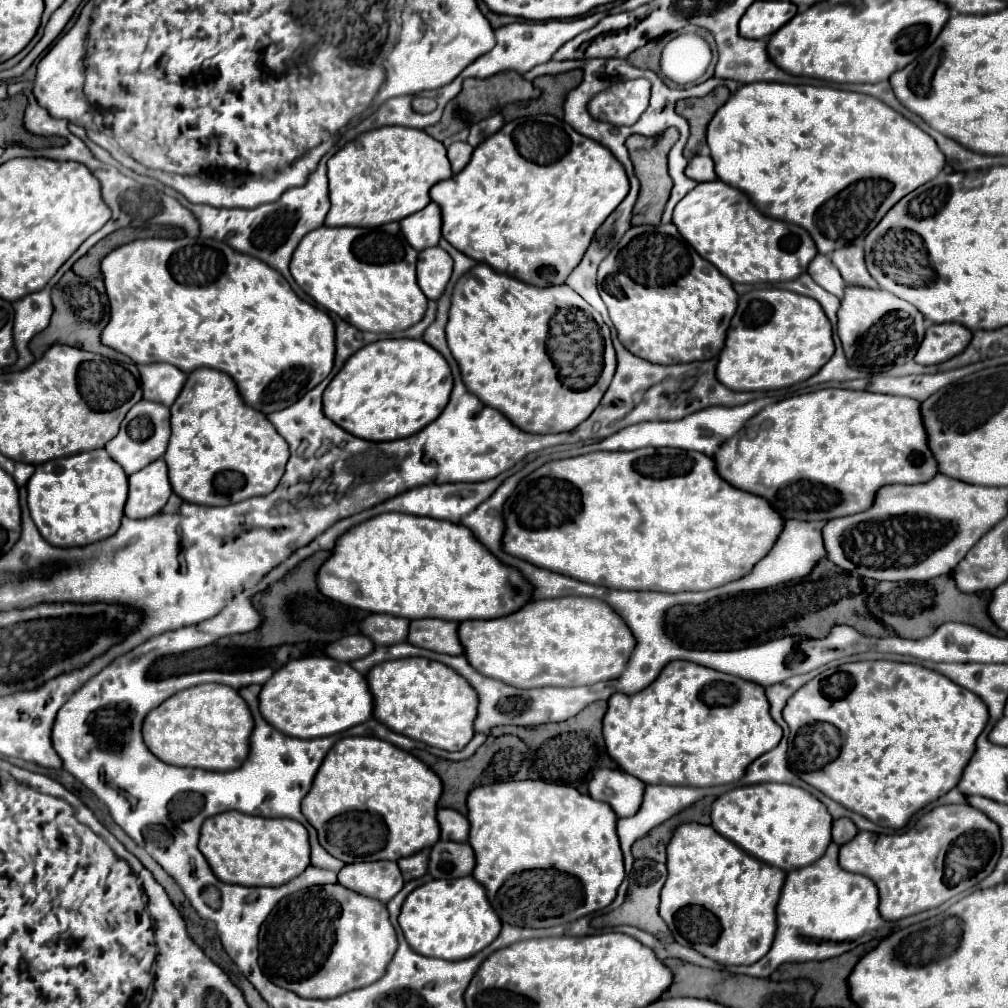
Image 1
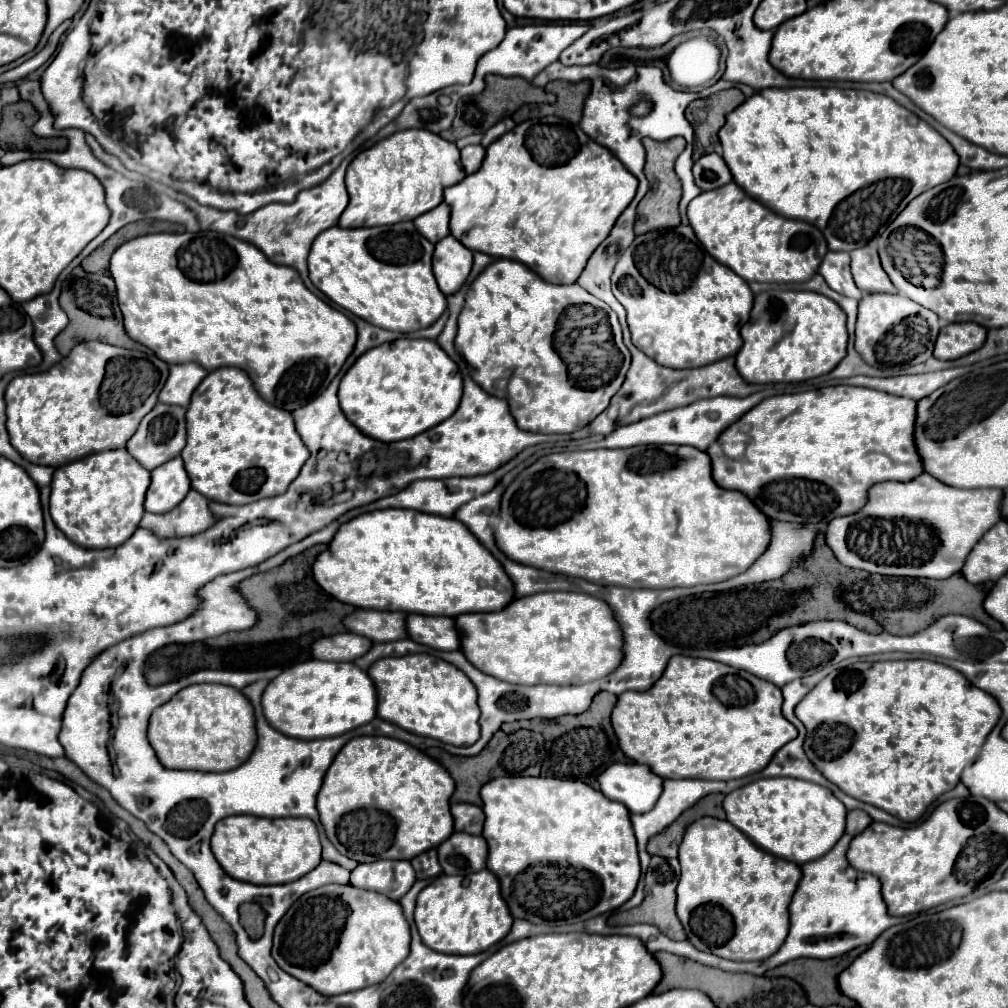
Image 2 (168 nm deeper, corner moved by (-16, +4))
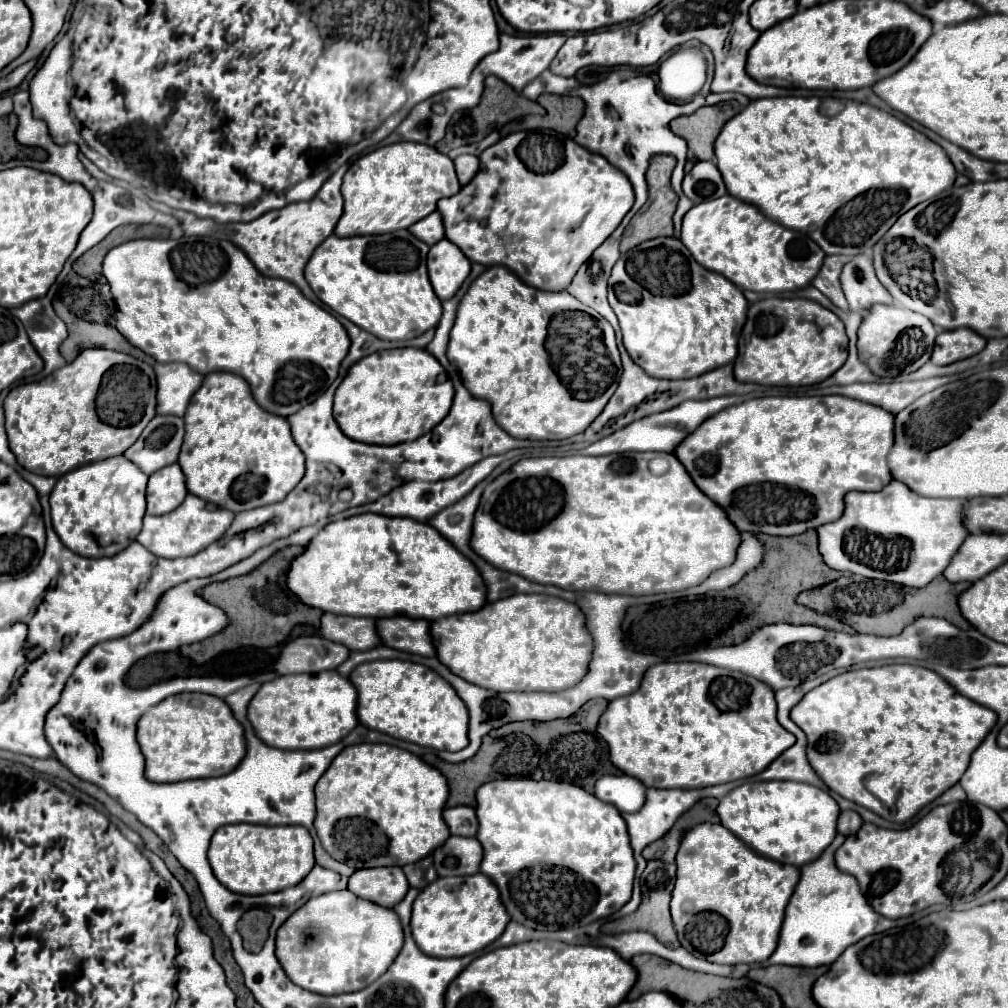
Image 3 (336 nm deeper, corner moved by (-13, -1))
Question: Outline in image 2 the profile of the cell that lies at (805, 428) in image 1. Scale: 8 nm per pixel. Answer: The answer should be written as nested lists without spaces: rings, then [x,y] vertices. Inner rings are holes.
[[[824,387],[818,391],[806,391],[806,393],[794,393],[794,395],[776,395],[768,397],[762,403],[758,403],[750,413],[740,417],[736,423],[732,423],[716,443],[708,447],[708,455],[712,459],[712,475],[714,481],[724,489],[736,489],[746,493],[754,505],[764,511],[772,521],[792,521],[792,523],[828,523],[834,517],[852,515],[860,511],[868,503],[868,489],[880,481],[912,481],[918,475],[924,473],[924,463],[920,461],[920,455],[916,453],[916,441],[914,441],[914,425],[916,425],[916,401],[910,397],[896,397],[884,391],[874,391],[866,387]]]

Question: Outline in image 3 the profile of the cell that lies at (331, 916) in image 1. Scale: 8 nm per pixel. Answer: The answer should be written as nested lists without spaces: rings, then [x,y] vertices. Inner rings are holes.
[[[349,890],[321,894],[303,904],[277,930],[277,958],[293,984],[333,996],[363,990],[395,960],[403,946],[399,916]]]

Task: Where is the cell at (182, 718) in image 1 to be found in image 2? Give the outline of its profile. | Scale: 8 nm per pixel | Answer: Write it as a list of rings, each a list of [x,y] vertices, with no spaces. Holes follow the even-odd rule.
[[[220,671],[218,683],[204,683],[204,685],[190,685],[184,687],[180,693],[176,693],[168,703],[160,705],[152,717],[148,727],[148,741],[154,747],[160,761],[164,761],[170,769],[196,769],[196,771],[232,771],[238,765],[242,765],[256,747],[256,719],[252,703],[244,697],[240,689],[240,681],[236,681],[236,673],[240,671]]]

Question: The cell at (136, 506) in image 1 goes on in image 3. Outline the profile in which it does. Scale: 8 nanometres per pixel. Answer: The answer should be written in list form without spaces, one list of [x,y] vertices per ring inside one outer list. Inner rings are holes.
[[[179,464],[165,466],[149,476],[147,514],[167,514],[175,510],[187,496],[185,476]]]

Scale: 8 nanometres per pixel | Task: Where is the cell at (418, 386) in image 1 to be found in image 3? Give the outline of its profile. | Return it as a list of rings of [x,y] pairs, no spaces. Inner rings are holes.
[[[397,348],[355,362],[335,392],[333,414],[345,436],[365,444],[401,444],[435,428],[449,412],[453,384],[427,350]]]

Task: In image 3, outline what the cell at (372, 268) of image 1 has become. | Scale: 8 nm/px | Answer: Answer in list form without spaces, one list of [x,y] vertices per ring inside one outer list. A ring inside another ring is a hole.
[[[409,230],[353,238],[339,238],[333,234],[313,252],[311,260],[305,266],[305,278],[323,304],[327,304],[333,312],[345,316],[353,324],[361,326],[363,330],[371,332],[373,336],[381,340],[411,340],[421,336],[425,330],[435,328],[441,318],[439,298],[435,296],[427,278],[427,252],[429,246],[421,240],[415,240]]]

